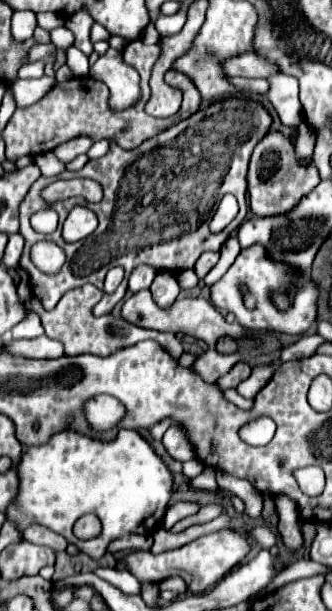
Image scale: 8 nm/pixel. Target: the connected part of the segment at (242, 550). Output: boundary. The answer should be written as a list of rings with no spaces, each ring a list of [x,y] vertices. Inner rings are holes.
[[[215,531],[209,535],[203,535],[187,545],[183,545],[181,549],[173,549],[161,555],[153,555],[151,551],[139,551],[133,553],[129,557],[125,557],[123,561],[127,563],[129,571],[139,579],[139,581],[163,581],[161,573],[169,573],[169,575],[181,575],[189,587],[189,591],[193,595],[205,593],[207,589],[211,589],[213,585],[217,585],[235,565],[241,563],[241,559],[245,559],[245,555],[251,551],[251,541],[245,533],[239,531]]]

